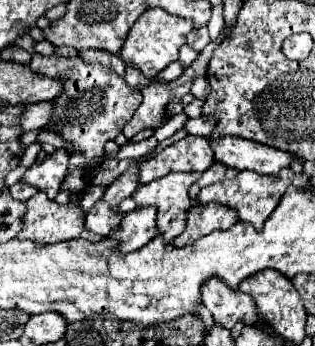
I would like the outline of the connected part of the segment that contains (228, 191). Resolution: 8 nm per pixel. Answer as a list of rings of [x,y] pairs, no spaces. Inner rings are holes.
[[[284,168],[279,174],[271,174],[271,176],[261,176],[261,174],[251,172],[251,170],[243,170],[233,180],[225,180],[223,184],[217,182],[217,184],[211,184],[211,186],[203,188],[201,194],[199,194],[199,200],[213,200],[213,202],[219,202],[219,204],[225,204],[225,206],[233,208],[237,212],[239,220],[253,224],[255,230],[259,232],[263,228],[263,222],[269,218],[269,214],[279,204],[281,196],[292,184],[292,178],[294,177],[294,172],[289,168]]]

